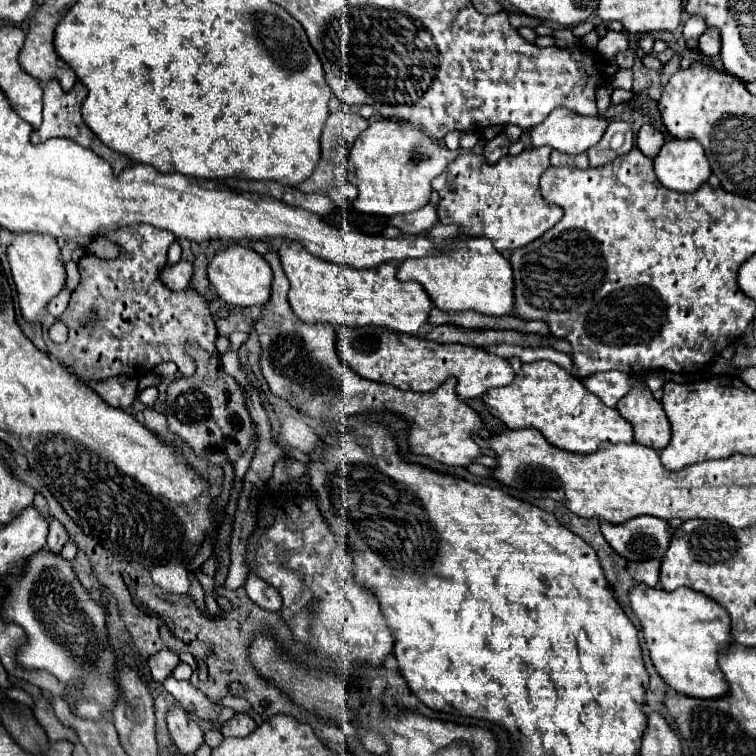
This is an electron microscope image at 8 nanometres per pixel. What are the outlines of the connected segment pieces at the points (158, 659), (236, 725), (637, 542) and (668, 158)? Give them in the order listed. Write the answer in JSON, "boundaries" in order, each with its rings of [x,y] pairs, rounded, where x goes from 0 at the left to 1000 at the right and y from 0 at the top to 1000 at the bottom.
{"boundaries":[[[[210,860],[208,865],[197,868],[194,876],[197,876],[197,884],[200,884],[202,899],[216,902],[221,894],[226,894],[229,884],[237,878],[237,870],[226,860]]],[[[316,942],[311,950],[306,950],[306,952],[300,952],[298,958],[295,958],[295,974],[300,976],[300,974],[311,974],[311,976],[321,976],[321,974],[327,974],[327,971],[332,971],[332,968],[337,968],[340,966],[340,958],[337,958],[337,952],[329,947],[329,944],[324,944],[324,942]]],[[[843,683],[824,693],[795,690],[795,704],[808,725],[827,741],[874,741],[888,714],[888,696],[866,683]]],[[[882,185],[864,214],[872,241],[893,254],[919,254],[940,233],[938,212],[922,185]]]]}

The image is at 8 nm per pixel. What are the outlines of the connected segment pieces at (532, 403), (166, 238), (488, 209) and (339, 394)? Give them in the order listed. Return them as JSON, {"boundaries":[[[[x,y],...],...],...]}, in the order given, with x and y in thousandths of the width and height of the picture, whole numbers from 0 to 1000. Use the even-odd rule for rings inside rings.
{"boundaries":[[[[726,476],[692,481],[673,511],[644,516],[639,534],[671,566],[708,566],[726,587],[742,595],[787,598],[795,585],[837,585],[837,563],[824,556],[813,540],[800,537],[769,503]]],[[[184,296],[184,302],[147,307],[142,317],[157,325],[155,341],[112,336],[104,344],[107,370],[81,418],[91,434],[89,452],[75,455],[65,447],[70,418],[57,418],[57,450],[65,468],[97,487],[107,503],[120,505],[134,505],[160,495],[187,500],[216,479],[231,479],[242,497],[255,497],[258,481],[245,468],[242,455],[255,447],[263,460],[284,468],[287,434],[276,410],[276,397],[271,397],[269,389],[253,378],[229,386],[210,370],[213,357],[221,352],[221,328],[231,320],[231,312],[226,312],[226,307],[210,307],[210,302]],[[112,344],[126,347],[112,354]]],[[[724,193],[697,196],[684,206],[665,206],[655,217],[644,217],[636,206],[602,209],[573,238],[573,251],[581,257],[581,294],[612,299],[623,312],[644,312],[657,331],[681,331],[705,320],[745,286],[745,278],[721,267],[713,254],[713,235],[726,222],[729,198]]],[[[361,328],[358,333],[353,333],[348,339],[358,357],[361,357],[361,376],[358,376],[358,394],[356,399],[345,407],[343,421],[337,423],[337,439],[343,444],[345,452],[345,495],[351,497],[358,521],[380,529],[388,540],[393,540],[396,545],[417,553],[417,556],[454,556],[462,550],[472,550],[472,548],[483,548],[488,542],[517,542],[530,548],[538,558],[541,558],[541,574],[538,574],[538,585],[541,585],[541,598],[544,601],[554,601],[554,603],[567,603],[578,611],[586,611],[591,616],[618,616],[623,611],[628,611],[628,606],[636,601],[636,593],[628,587],[626,574],[631,566],[639,566],[636,553],[631,550],[628,542],[623,542],[612,529],[604,526],[602,521],[602,500],[591,500],[578,516],[570,519],[546,519],[546,516],[528,516],[522,511],[515,508],[501,508],[501,505],[491,505],[478,500],[475,495],[470,495],[459,481],[454,481],[454,476],[448,476],[448,468],[443,463],[443,437],[435,429],[406,429],[401,423],[396,423],[390,418],[390,413],[382,407],[380,399],[380,386],[382,386],[382,370],[372,354],[369,347],[369,336]]]]}

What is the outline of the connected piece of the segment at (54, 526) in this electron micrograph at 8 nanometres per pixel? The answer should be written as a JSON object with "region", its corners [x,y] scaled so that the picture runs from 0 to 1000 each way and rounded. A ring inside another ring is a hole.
{"region":[[[73,685],[65,688],[65,709],[62,709],[62,725],[67,733],[81,733],[81,725],[89,720],[91,706],[86,704],[86,698],[78,698],[78,690]]]}

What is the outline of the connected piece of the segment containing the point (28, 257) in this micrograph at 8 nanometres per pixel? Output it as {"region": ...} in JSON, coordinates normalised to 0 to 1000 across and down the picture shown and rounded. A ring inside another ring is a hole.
{"region":[[[20,310],[17,320],[9,328],[9,344],[15,352],[15,365],[22,381],[28,415],[33,423],[44,426],[60,413],[65,397],[86,381],[86,352],[81,344],[81,331],[70,312],[57,310]]]}

